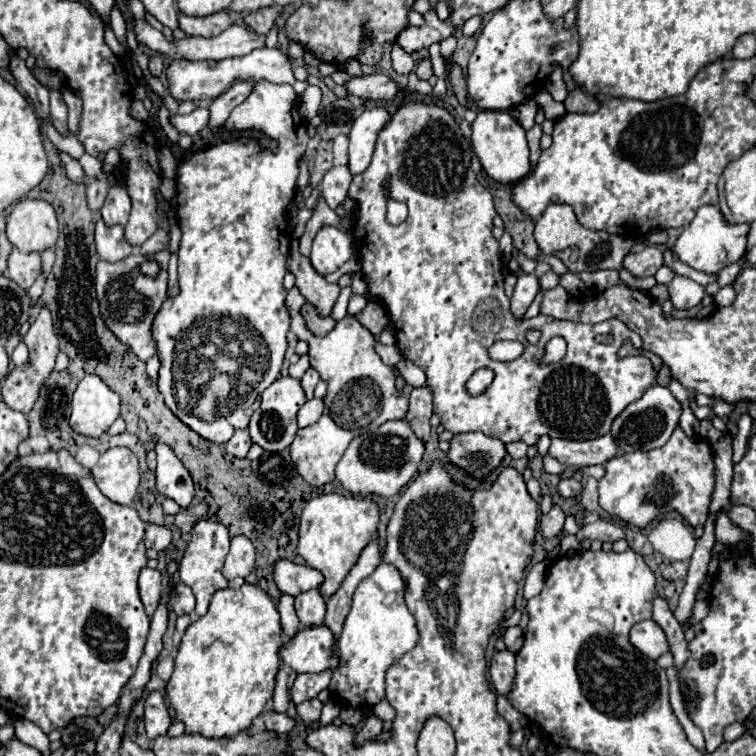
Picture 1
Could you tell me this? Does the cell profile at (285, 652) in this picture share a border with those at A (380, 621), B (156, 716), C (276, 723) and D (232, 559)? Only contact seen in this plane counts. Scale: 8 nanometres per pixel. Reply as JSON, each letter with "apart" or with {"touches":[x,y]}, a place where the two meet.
{"A":{"touches":[335,656]},"B":"apart","C":"apart","D":"apart"}

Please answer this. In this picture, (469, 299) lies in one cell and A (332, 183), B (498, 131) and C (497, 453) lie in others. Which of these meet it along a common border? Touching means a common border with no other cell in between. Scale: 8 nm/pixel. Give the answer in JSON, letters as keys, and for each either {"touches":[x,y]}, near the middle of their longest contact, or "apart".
{"A":{"touches":[349,186]},"B":{"touches":[470,145]},"C":{"touches":[484,434]}}

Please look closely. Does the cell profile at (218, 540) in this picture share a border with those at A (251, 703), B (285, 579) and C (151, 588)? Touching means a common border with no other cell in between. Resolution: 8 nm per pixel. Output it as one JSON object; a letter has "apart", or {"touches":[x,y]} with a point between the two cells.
{"A":{"touches":[211,598]},"B":"apart","C":"apart"}

